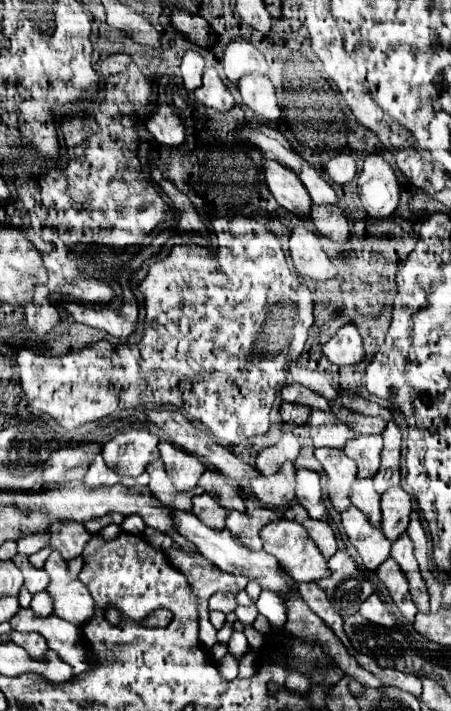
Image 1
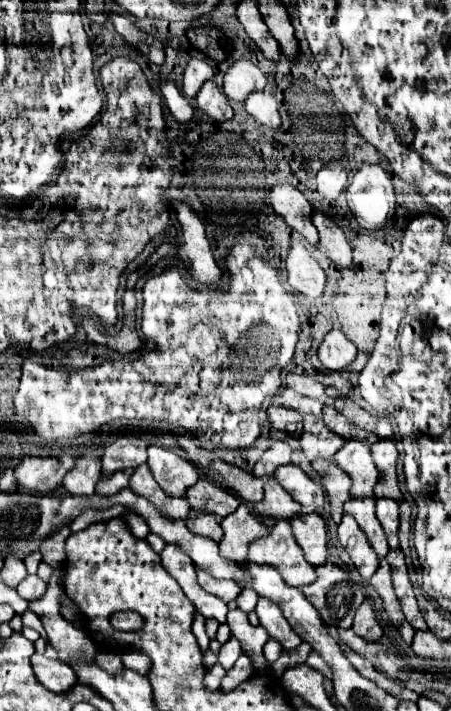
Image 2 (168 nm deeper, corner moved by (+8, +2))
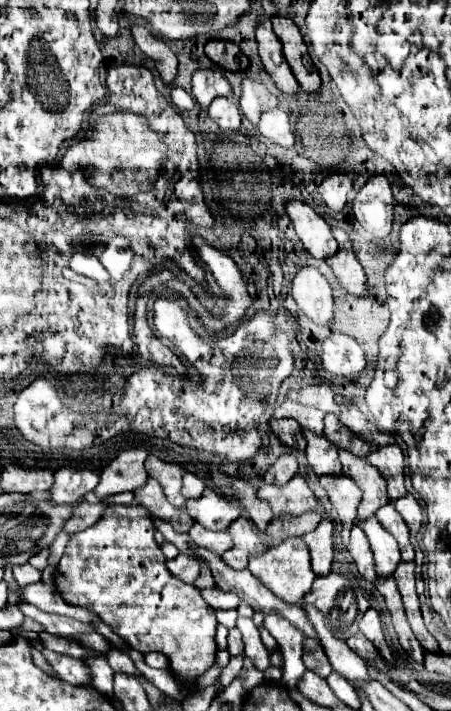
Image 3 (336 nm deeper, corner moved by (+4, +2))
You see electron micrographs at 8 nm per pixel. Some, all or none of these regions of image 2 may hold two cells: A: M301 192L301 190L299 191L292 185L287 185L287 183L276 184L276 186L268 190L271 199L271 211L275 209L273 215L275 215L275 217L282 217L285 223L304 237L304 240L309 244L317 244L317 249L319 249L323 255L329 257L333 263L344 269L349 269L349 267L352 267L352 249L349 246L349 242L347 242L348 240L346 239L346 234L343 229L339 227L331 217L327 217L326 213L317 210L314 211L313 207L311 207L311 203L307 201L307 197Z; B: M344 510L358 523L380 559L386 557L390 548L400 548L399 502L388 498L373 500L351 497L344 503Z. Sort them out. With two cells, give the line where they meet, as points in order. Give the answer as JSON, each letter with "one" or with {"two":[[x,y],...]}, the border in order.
{"A":{"two":[[314,211],[311,221],[318,234],[317,243]]},"B":{"two":[[376,500],[376,518],[384,531],[389,548]]}}

